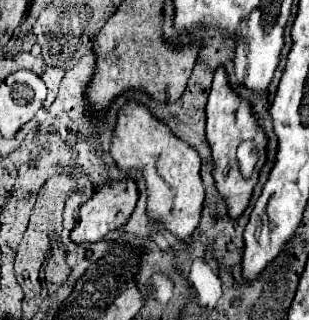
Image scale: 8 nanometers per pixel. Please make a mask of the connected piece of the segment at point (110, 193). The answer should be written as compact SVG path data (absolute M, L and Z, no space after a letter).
M123 180L123 182L113 182L111 186L103 186L103 188L97 188L93 198L87 200L83 206L81 206L81 212L79 212L79 222L77 226L73 228L71 232L71 242L73 244L91 244L91 242L99 242L103 240L109 232L115 232L115 230L121 230L125 226L125 222L129 220L135 204L137 204L137 186L133 180Z

